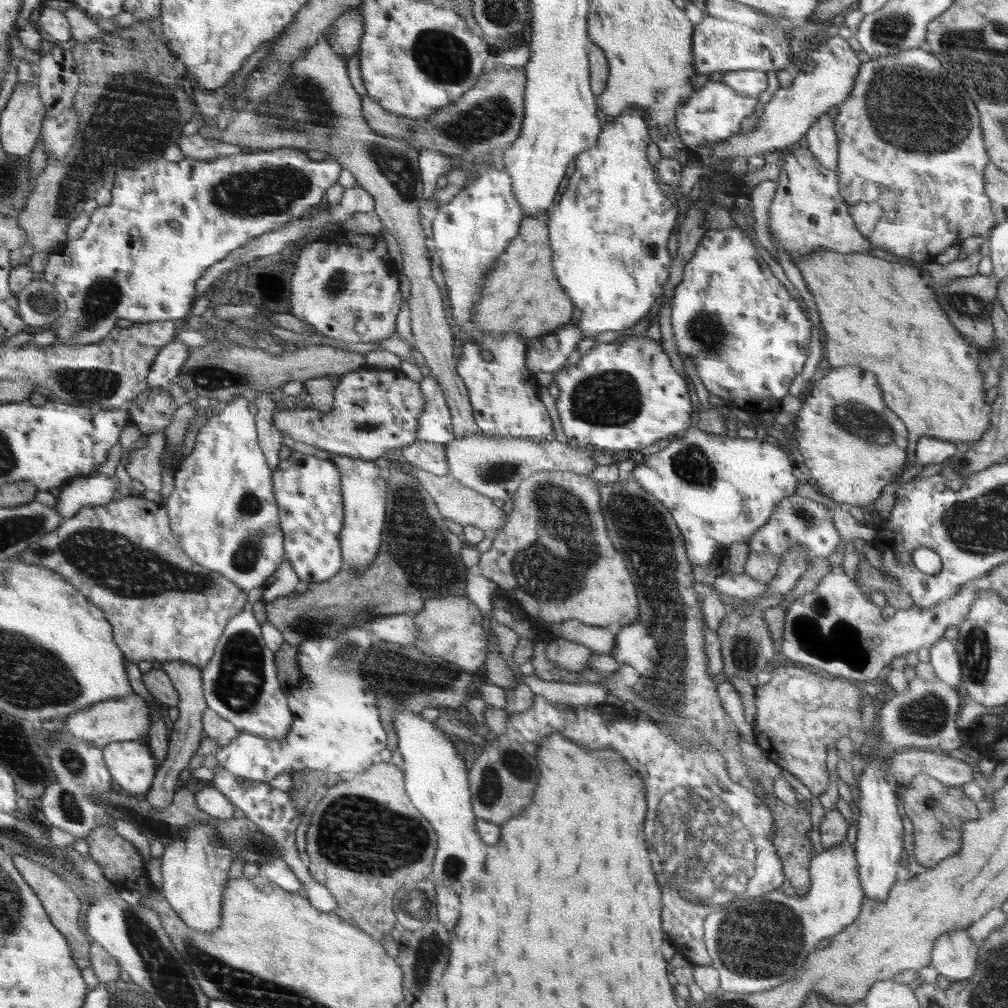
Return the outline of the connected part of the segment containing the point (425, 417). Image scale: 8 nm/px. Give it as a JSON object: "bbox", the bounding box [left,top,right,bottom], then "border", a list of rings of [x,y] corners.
{"bbox":[416,375,455,443],"border":[[[432,375],[424,377],[419,387],[427,401],[419,418],[416,438],[432,443],[450,443],[455,438],[454,423],[442,387]]]}

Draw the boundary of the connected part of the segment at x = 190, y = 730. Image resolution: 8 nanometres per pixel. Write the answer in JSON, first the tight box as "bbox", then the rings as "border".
{"bbox":[144,660,207,809],"border":[[[180,660],[166,662],[158,667],[168,675],[168,679],[172,681],[172,685],[175,686],[178,697],[180,698],[177,707],[178,711],[180,711],[180,717],[173,722],[173,729],[168,734],[169,747],[167,749],[167,756],[161,765],[157,767],[153,784],[144,794],[144,798],[155,809],[163,809],[169,805],[174,793],[180,787],[180,773],[188,766],[196,750],[198,750],[201,740],[204,738],[201,719],[207,710],[207,705],[203,696],[200,669]]]}

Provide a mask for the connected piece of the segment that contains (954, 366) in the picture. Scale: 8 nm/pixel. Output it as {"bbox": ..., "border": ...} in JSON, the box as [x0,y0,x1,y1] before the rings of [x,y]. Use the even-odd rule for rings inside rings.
{"bbox":[793,249,991,521],"border":[[[818,249],[807,257],[793,260],[802,274],[804,282],[820,314],[820,324],[826,334],[824,352],[830,368],[860,366],[876,374],[877,385],[882,390],[886,406],[896,414],[908,429],[908,448],[906,469],[892,484],[884,486],[879,498],[874,501],[875,512],[882,521],[888,516],[895,504],[897,488],[910,482],[919,472],[916,467],[916,445],[923,437],[941,439],[959,444],[972,444],[984,436],[989,427],[991,407],[985,403],[986,388],[984,375],[978,371],[979,349],[966,340],[955,326],[944,316],[934,300],[936,284],[927,269],[912,268],[904,264],[892,264],[880,260],[870,253],[851,252],[848,254]]]}

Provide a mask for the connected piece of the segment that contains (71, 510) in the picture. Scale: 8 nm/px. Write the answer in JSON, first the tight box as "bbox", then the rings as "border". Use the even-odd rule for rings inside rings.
{"bbox":[55,473,117,519],"border":[[[102,473],[96,474],[95,477],[80,478],[79,481],[72,481],[70,484],[61,488],[58,503],[55,508],[61,514],[63,519],[74,516],[82,506],[105,505],[109,502],[100,502],[104,498],[110,498],[110,494],[100,494],[102,486],[116,482],[117,477],[106,477]]]}

